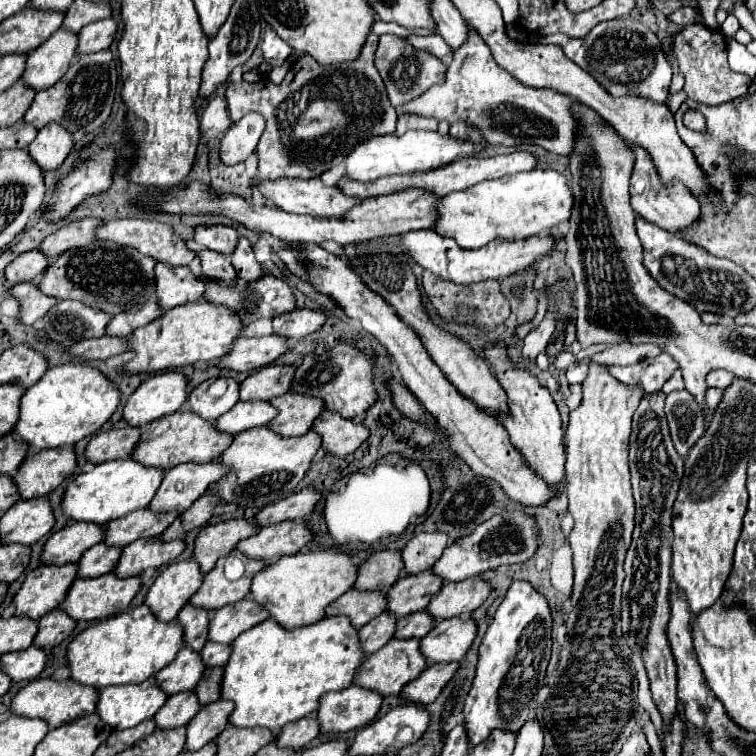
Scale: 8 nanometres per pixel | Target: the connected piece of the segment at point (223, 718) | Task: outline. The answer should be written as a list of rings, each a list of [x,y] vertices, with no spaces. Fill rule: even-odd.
[[[218,700],[214,704],[204,706],[194,720],[188,722],[188,740],[186,750],[200,750],[208,742],[212,742],[226,726],[228,714],[232,712],[232,702]]]

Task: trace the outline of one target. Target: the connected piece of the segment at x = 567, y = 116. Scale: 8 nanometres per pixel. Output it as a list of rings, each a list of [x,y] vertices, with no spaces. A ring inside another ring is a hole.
[[[468,26],[468,42],[460,46],[460,50],[454,52],[454,60],[448,64],[446,72],[446,82],[432,86],[426,94],[420,98],[404,104],[404,112],[418,114],[418,116],[432,116],[436,120],[448,120],[450,124],[456,120],[464,120],[474,124],[484,140],[492,146],[520,146],[520,144],[538,144],[546,148],[548,152],[560,154],[560,156],[570,156],[572,154],[572,144],[576,142],[576,118],[572,118],[572,102],[568,94],[560,94],[550,88],[530,88],[512,78],[504,68],[496,64],[492,58],[486,42]]]

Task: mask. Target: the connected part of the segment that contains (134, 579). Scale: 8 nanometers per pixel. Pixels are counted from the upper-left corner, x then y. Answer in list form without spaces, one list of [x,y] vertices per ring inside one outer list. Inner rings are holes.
[[[114,572],[104,574],[104,576],[96,576],[96,578],[76,578],[68,598],[64,600],[64,604],[60,608],[64,608],[74,620],[104,620],[108,616],[116,616],[118,612],[126,610],[128,604],[132,602],[132,598],[138,594],[140,590],[140,576],[130,576],[130,578],[118,578]]]

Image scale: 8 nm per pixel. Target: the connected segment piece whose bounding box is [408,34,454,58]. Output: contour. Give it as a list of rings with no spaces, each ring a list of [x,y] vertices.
[[[432,34],[432,36],[408,36],[408,42],[412,42],[414,48],[424,48],[440,58],[448,58],[454,50],[444,42],[444,38],[440,38],[440,34]]]

